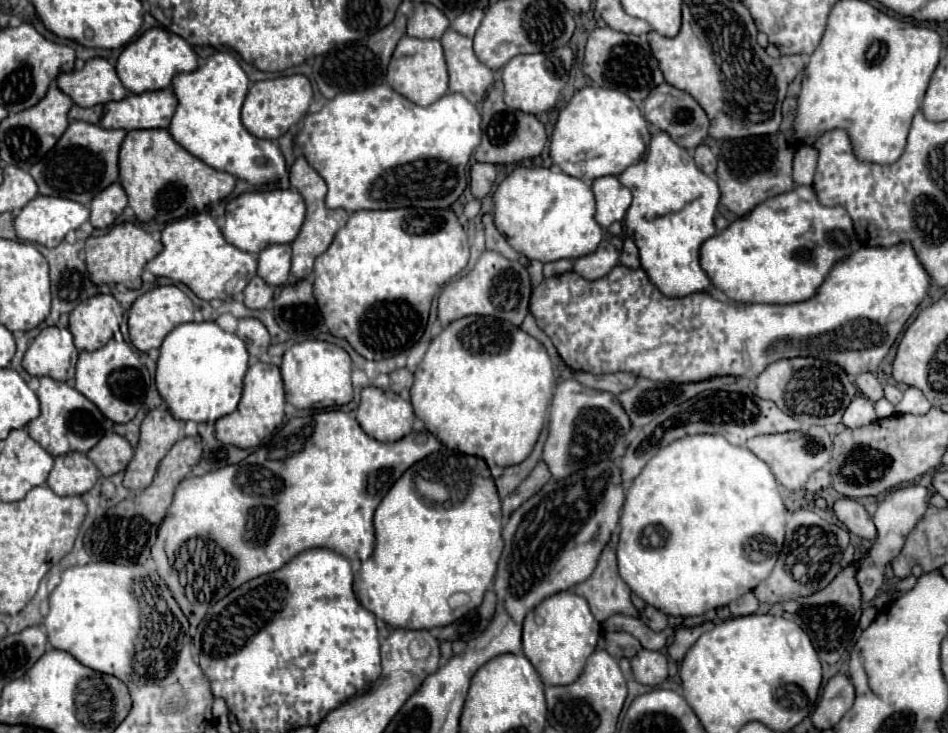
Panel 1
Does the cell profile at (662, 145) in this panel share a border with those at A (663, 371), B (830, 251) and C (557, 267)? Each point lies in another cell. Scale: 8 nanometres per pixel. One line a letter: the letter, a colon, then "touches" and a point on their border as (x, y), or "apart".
A: touches (667, 295)
B: touches (700, 262)
C: apart

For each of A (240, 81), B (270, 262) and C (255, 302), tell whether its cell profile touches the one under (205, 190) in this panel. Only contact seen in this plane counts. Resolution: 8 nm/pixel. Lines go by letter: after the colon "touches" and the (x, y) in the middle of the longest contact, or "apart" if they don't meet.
A: touches (199, 157)
B: apart
C: apart

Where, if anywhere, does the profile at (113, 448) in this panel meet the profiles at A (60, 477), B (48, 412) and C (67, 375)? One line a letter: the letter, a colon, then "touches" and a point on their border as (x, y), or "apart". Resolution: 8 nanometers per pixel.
A: touches (93, 463)
B: touches (96, 444)
C: apart

